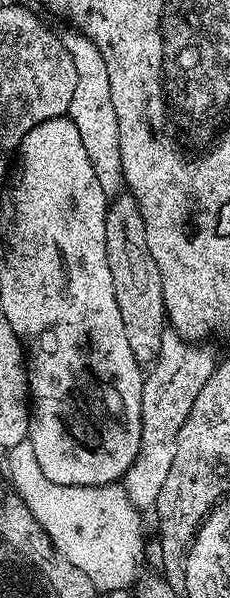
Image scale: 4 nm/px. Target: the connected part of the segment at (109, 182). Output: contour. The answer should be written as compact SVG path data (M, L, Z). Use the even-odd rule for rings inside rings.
M70 34L63 35L61 39L77 69L77 89L73 93L69 118L77 125L77 133L81 133L81 142L85 145L85 153L89 153L89 161L93 161L93 173L97 173L101 189L107 196L114 197L124 190L125 184L121 169L117 113L113 110L113 97L109 93L109 69L105 69L105 57L101 57L101 49L97 49L89 37Z

